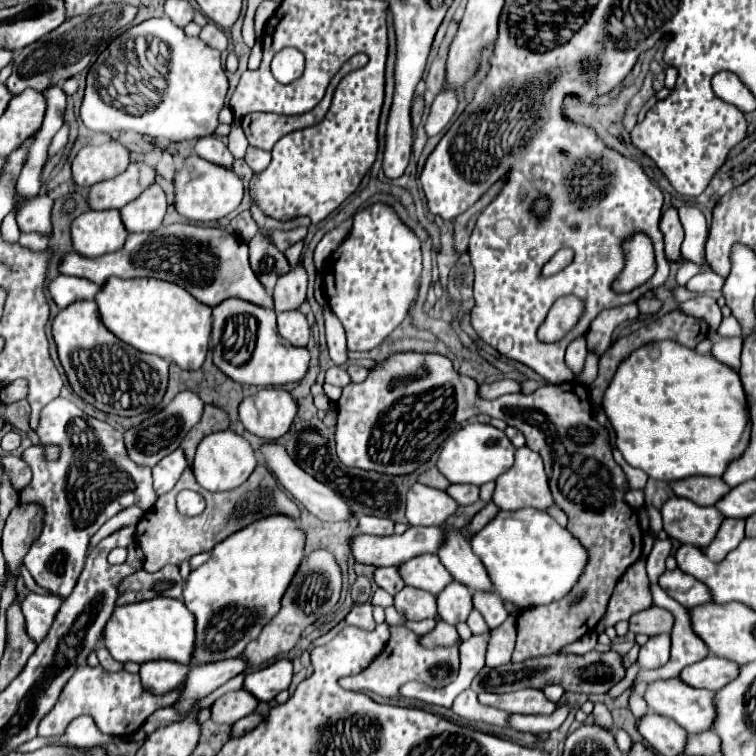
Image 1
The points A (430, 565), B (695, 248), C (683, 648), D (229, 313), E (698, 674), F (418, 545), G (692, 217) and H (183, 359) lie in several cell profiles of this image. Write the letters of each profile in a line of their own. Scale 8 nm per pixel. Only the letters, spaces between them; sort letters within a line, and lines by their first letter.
A
B G
C
D
E
F
H

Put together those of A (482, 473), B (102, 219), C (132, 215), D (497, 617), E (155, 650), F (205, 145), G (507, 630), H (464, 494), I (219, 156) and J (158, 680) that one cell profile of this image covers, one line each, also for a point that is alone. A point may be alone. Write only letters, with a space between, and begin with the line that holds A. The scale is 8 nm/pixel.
A
B
C
D
E
F I
G
H
J

